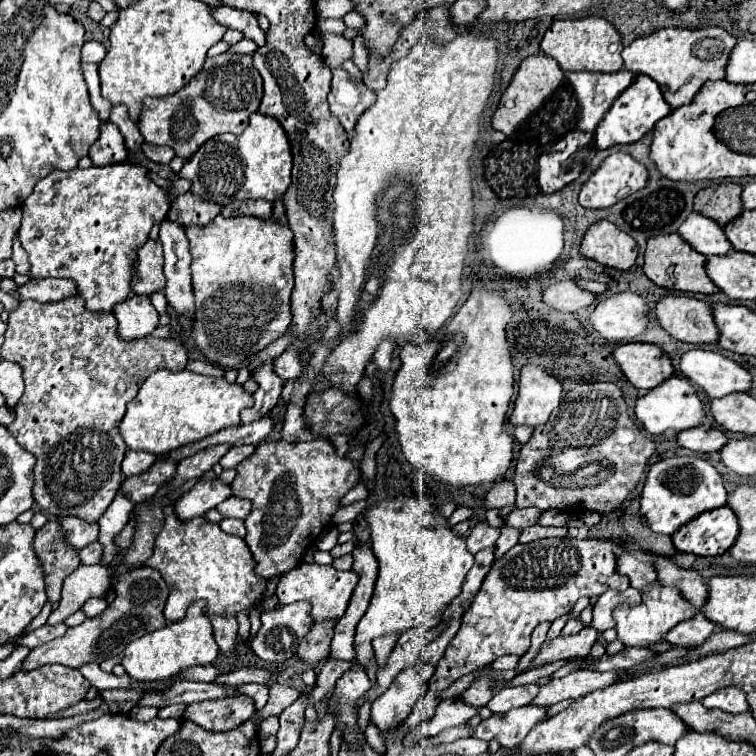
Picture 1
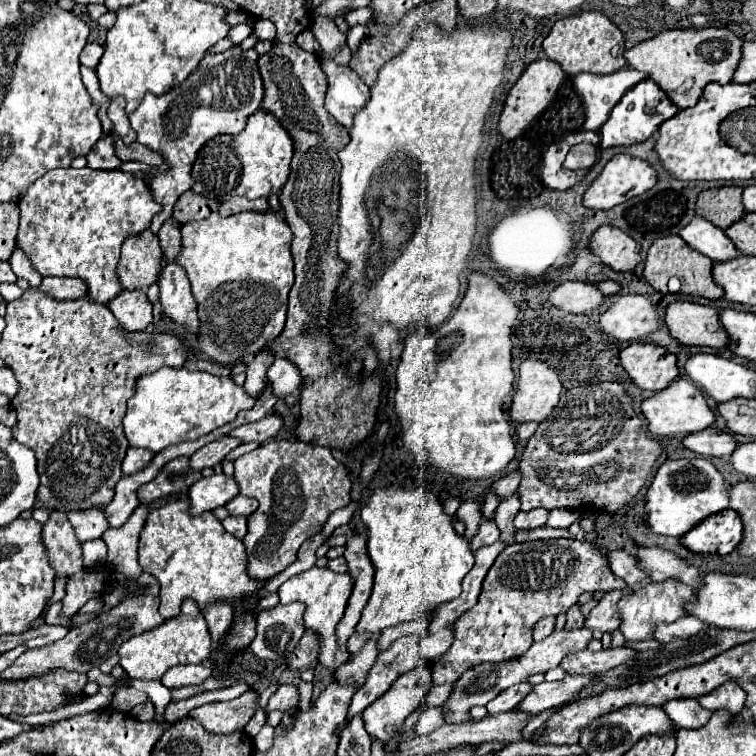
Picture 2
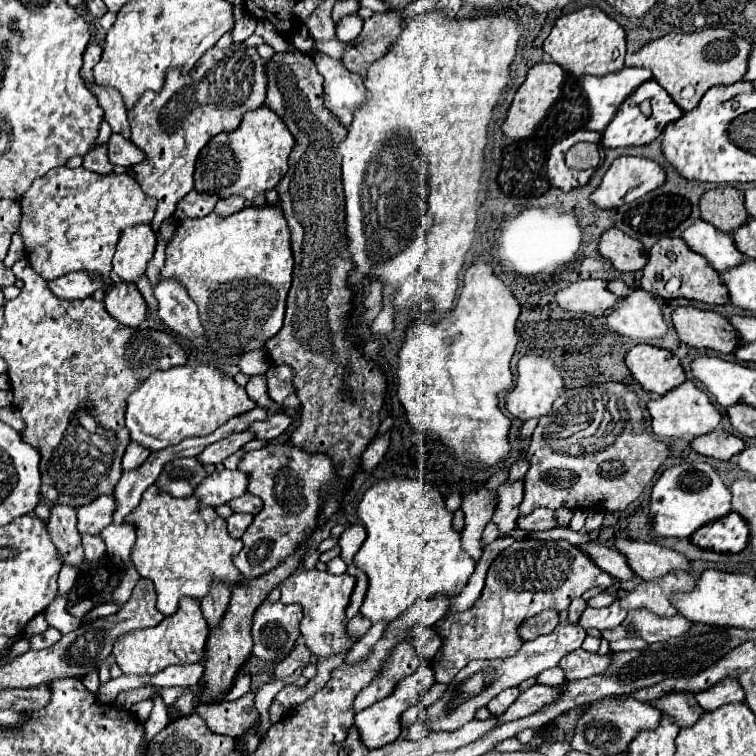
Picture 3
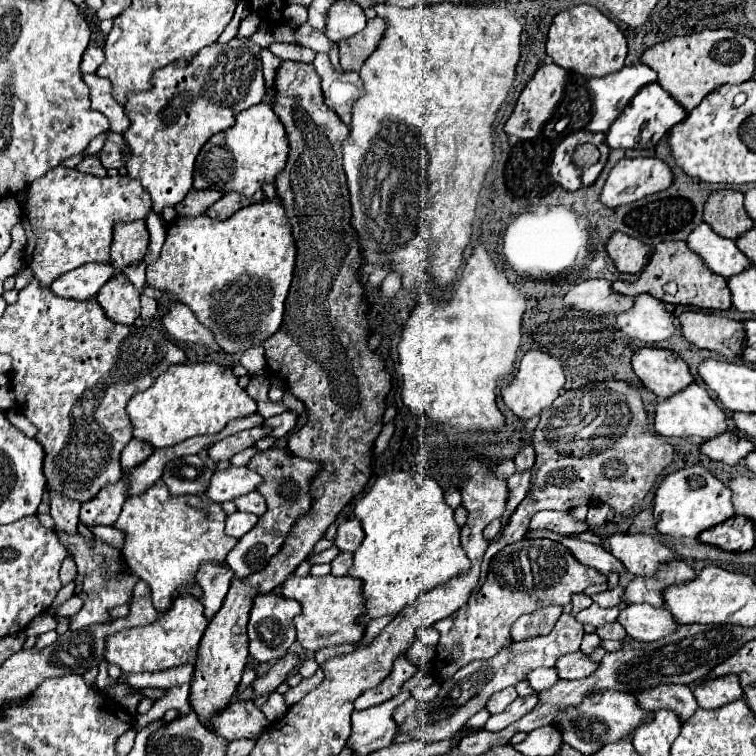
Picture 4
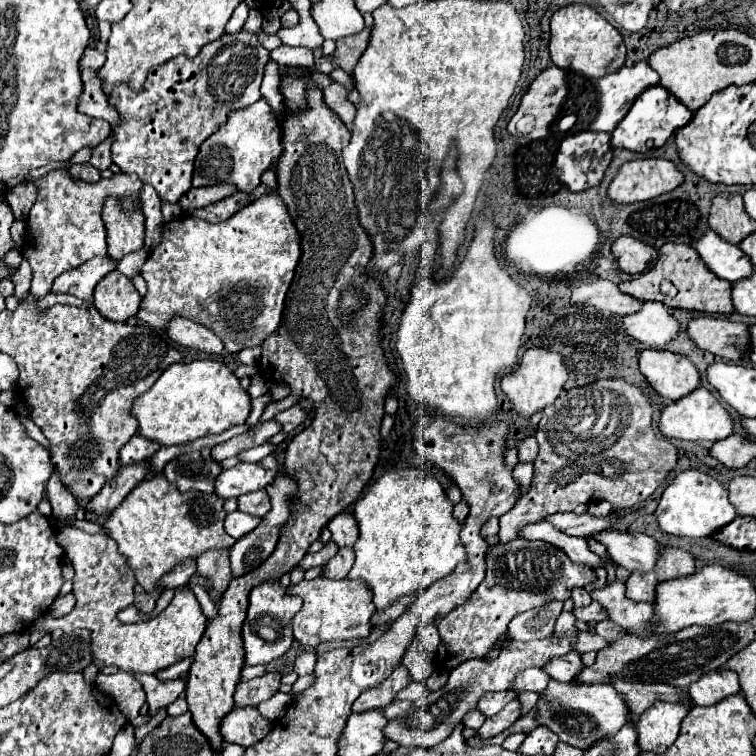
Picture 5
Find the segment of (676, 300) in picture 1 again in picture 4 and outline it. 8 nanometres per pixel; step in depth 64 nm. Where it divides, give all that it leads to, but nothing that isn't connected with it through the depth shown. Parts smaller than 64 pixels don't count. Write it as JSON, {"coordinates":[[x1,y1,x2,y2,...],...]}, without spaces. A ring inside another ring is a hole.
{"coordinates":[[684,312,680,316,684,338,704,350,718,352,724,358,738,358,744,350,744,324,726,316]]}

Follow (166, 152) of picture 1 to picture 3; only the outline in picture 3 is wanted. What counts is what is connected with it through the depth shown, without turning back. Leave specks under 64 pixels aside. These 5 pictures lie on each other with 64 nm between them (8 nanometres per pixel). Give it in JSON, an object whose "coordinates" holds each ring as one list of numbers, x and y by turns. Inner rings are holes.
{"coordinates":[[112,134,106,146,108,146,108,158,112,160,114,166,132,166,144,160,140,150,120,134]]}

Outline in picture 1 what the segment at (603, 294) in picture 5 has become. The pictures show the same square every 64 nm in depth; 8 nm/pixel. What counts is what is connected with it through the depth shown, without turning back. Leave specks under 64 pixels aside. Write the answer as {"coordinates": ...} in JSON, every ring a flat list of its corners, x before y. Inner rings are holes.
{"coordinates":[[576,280,556,282,544,290,544,302,560,312,578,312,588,308,596,300,596,294,582,290]]}

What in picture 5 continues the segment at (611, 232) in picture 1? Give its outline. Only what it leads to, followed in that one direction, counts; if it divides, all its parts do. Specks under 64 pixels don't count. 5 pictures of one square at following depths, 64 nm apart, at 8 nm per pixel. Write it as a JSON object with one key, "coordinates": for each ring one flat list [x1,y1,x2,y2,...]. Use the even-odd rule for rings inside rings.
{"coordinates":[[620,236,612,244,612,252,626,274,642,274,648,268,652,268,652,262,658,258,658,250,650,244,640,242,638,238,632,236]]}

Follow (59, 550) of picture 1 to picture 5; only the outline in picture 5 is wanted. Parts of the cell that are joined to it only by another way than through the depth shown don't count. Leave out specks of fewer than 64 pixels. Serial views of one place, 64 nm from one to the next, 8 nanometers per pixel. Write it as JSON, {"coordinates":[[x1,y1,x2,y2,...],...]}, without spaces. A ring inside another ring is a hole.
{"coordinates":[[56,474,50,476,48,484,48,500,52,504,52,514,54,516,72,516,76,512,76,498,72,496,72,492,68,492,68,488,64,488,64,484,60,484,60,480,56,480]]}

